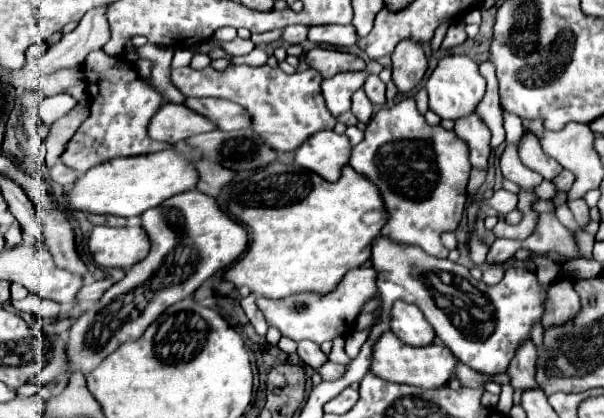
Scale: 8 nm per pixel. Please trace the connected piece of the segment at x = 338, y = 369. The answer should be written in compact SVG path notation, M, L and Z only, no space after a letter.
M332 361L324 363L324 365L318 369L318 373L322 375L324 381L336 381L336 379L340 379L340 375L344 375L344 371L346 371L344 365L336 365L336 363L332 363Z

